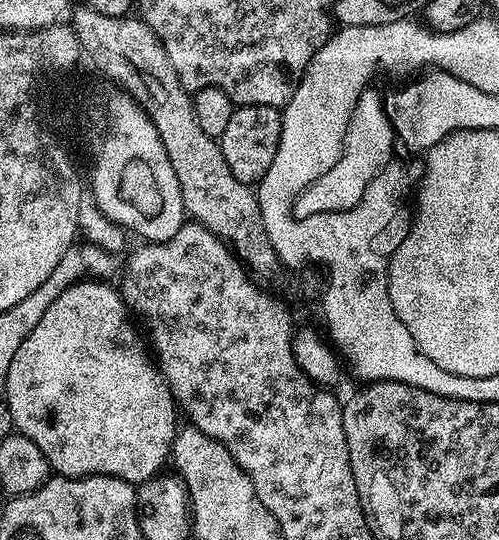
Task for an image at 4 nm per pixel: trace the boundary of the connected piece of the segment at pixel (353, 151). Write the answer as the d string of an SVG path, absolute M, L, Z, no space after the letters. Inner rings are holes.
M375 87L363 89L358 95L358 103L354 103L354 111L350 115L344 136L344 150L340 152L338 163L334 163L330 171L318 175L318 179L311 181L296 196L292 213L297 221L310 219L310 215L319 213L337 213L359 203L366 187L370 187L374 178L393 160L392 145L396 144L396 132L384 110L381 90L378 91Z

